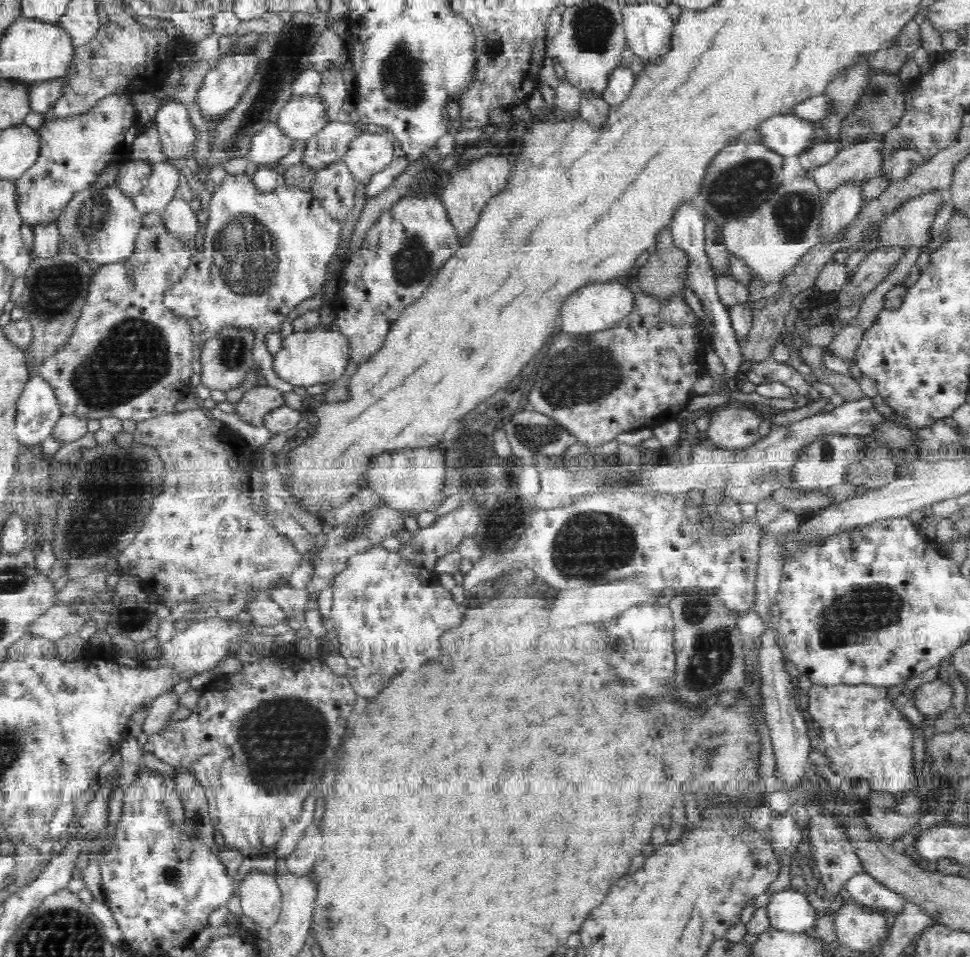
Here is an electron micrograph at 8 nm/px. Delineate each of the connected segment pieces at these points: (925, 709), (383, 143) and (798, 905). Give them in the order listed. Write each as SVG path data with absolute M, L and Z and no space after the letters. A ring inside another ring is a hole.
M941 678L926 682L914 689L912 700L924 718L935 720L950 706L954 688Z
M361 130L352 138L343 160L356 177L357 184L367 184L374 174L381 172L395 160L396 146L393 136L388 136L386 132Z
M791 887L767 895L763 900L770 926L779 931L804 933L814 924L814 908L808 897Z

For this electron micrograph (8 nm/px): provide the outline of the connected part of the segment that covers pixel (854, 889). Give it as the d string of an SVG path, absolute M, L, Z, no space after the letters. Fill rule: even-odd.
M856 873L850 877L843 890L846 890L857 903L883 908L888 915L897 916L902 912L905 903L902 896L882 885L871 874Z

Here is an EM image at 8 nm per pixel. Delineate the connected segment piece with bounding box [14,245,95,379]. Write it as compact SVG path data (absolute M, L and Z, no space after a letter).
M62 245L58 253L48 258L37 256L30 261L28 271L23 277L24 292L14 301L14 307L22 308L23 318L32 325L30 344L23 350L31 379L39 375L41 363L56 354L72 336L95 267L78 258L67 245Z

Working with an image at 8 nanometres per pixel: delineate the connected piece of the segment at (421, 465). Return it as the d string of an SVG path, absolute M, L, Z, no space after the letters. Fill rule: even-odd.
M436 445L414 450L396 451L392 454L382 454L378 460L375 460L375 465L370 469L369 486L384 497L388 508L399 513L406 513L408 517L417 518L422 512L436 512L447 498L442 493L446 488L446 456L438 450Z

